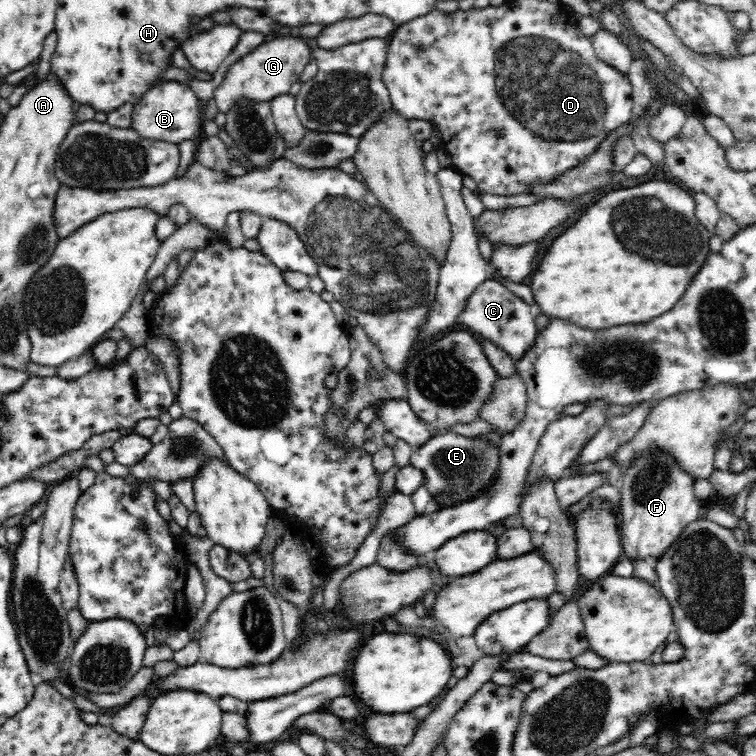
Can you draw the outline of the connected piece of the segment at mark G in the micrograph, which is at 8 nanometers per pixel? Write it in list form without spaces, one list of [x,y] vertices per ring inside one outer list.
[[[280,38],[270,44],[262,44],[260,48],[246,54],[232,64],[225,73],[222,82],[214,91],[214,102],[222,114],[232,112],[242,102],[270,102],[276,96],[289,94],[290,86],[303,73],[306,62],[310,60],[308,46],[300,38]]]

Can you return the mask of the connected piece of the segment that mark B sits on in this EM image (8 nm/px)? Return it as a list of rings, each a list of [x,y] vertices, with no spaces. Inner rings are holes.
[[[162,80],[152,86],[140,102],[134,104],[132,127],[140,136],[153,141],[172,142],[177,145],[184,140],[192,140],[202,132],[202,112],[200,101],[187,83]]]

